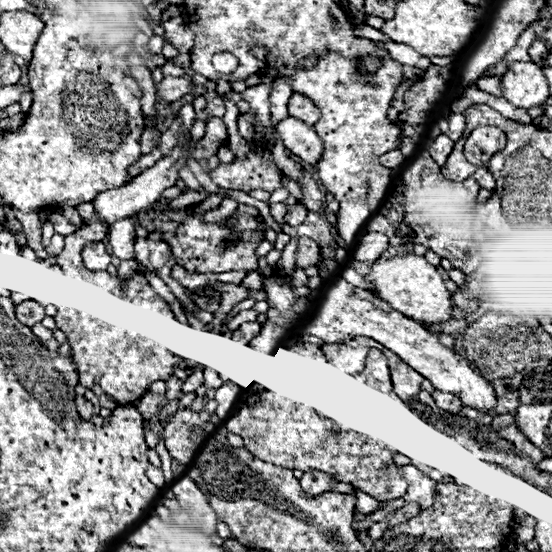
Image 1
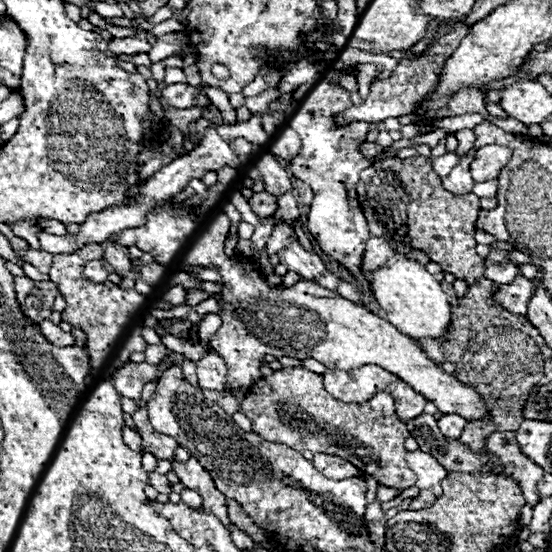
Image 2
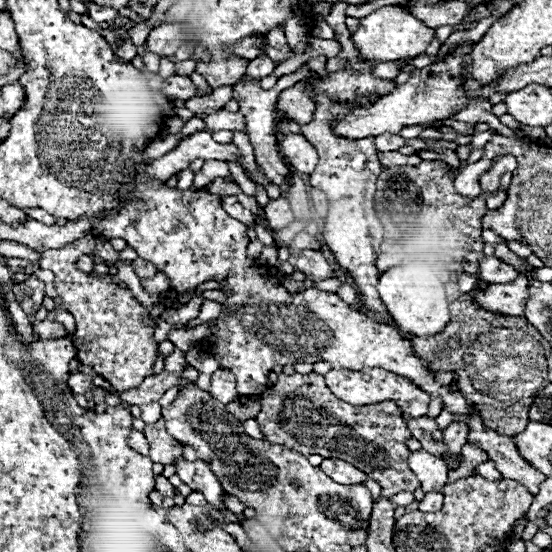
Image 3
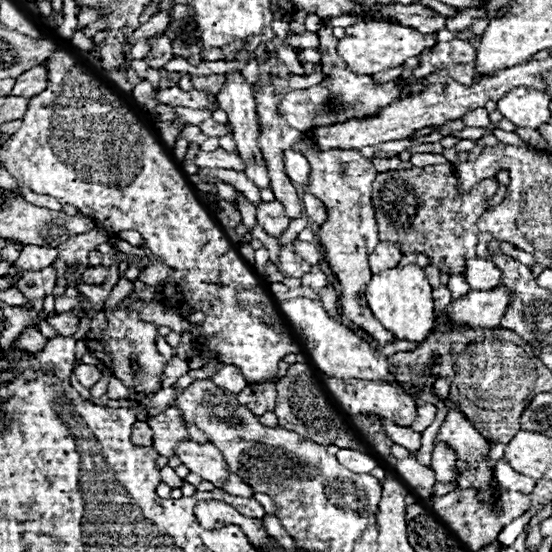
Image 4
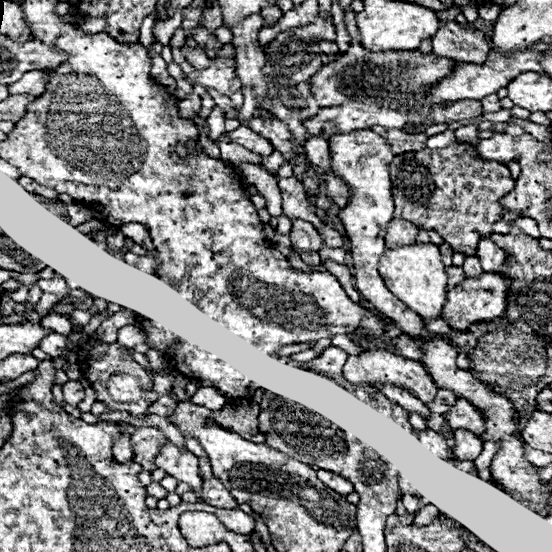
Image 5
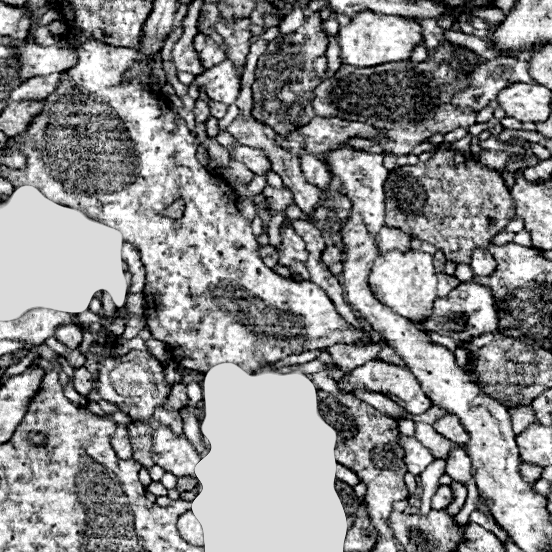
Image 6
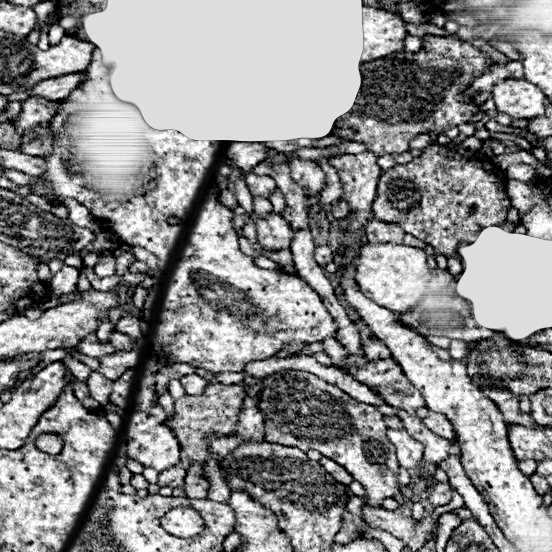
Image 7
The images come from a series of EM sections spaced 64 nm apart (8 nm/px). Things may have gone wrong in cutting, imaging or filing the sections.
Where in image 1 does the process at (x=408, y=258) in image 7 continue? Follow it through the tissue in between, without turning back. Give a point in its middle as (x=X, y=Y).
(x=411, y=286)

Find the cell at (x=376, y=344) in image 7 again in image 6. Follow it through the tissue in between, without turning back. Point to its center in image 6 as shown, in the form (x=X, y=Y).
(x=391, y=356)

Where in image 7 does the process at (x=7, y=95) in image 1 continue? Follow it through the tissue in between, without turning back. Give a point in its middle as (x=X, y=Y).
(x=50, y=90)

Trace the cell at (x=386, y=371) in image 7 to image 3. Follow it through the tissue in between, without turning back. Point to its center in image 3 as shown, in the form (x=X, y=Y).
(x=366, y=387)

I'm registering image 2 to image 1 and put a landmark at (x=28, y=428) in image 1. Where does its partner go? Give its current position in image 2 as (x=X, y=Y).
(x=33, y=420)

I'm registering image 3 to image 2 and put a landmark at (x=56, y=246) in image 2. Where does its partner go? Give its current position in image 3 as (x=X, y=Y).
(x=46, y=240)

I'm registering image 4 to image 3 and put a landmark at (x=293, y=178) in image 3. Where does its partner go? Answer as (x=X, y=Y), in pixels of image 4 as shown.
(x=285, y=185)

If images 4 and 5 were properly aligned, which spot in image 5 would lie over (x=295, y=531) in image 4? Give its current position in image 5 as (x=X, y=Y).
(x=280, y=545)

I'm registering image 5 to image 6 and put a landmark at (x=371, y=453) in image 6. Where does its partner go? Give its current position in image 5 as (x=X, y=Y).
(x=363, y=465)

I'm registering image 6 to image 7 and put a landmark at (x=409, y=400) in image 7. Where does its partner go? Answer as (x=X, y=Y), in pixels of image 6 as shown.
(x=416, y=402)

